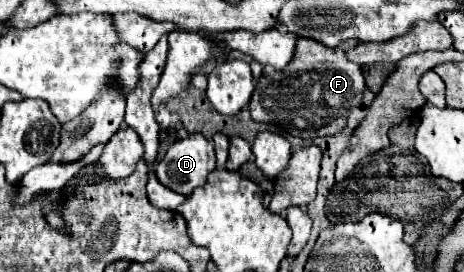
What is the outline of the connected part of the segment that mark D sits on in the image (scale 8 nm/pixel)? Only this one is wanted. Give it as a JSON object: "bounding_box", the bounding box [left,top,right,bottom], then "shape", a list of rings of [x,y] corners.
{"bounding_box":[156,134,214,196],"shape":[[[190,134],[168,148],[164,160],[156,164],[156,176],[166,188],[190,196],[194,188],[206,184],[206,176],[214,168],[214,146],[202,134]]]}

